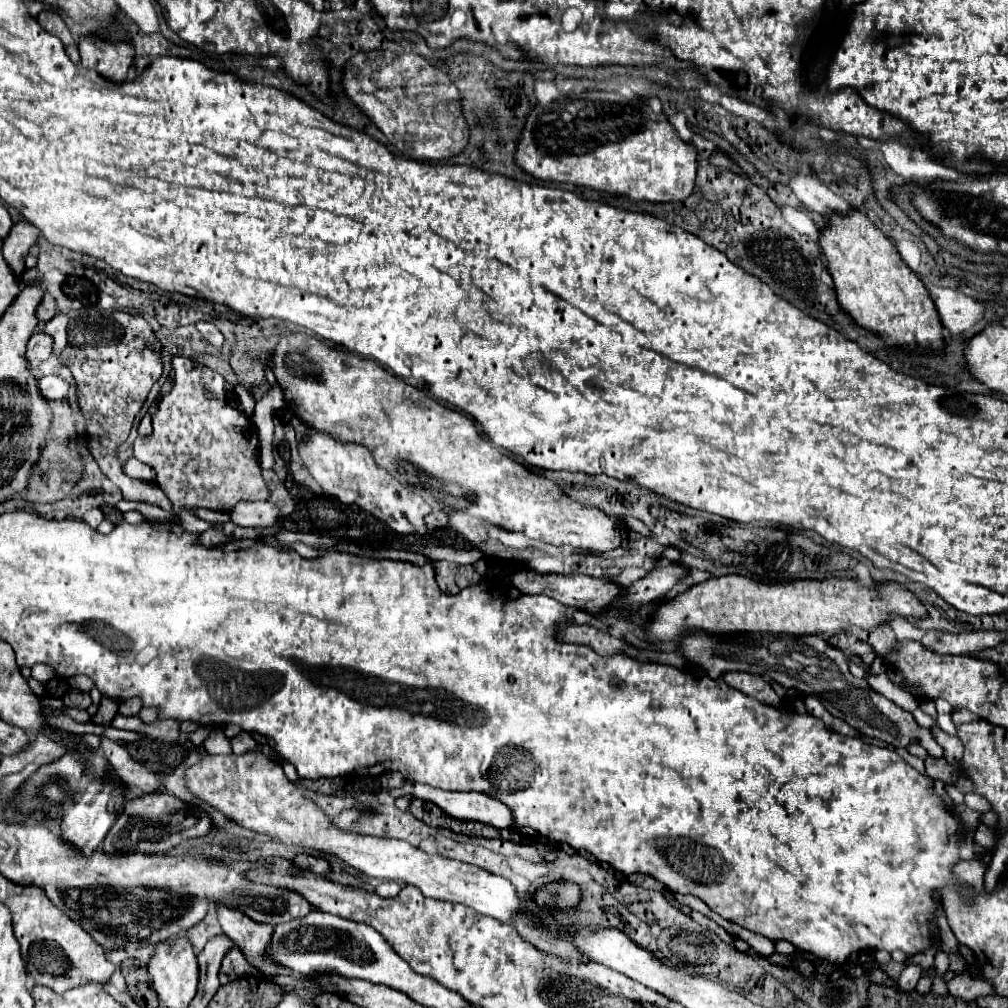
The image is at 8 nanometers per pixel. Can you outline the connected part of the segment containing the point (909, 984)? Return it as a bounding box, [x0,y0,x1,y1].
[898,965,922,991]

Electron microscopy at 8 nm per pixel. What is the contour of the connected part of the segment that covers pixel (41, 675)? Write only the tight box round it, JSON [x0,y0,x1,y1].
[32,665,54,683]

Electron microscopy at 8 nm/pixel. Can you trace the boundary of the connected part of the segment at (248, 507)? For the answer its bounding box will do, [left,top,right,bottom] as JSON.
[230,501,280,527]

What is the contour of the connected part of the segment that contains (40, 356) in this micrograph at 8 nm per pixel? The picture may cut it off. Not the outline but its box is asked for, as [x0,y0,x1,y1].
[26,333,52,365]

